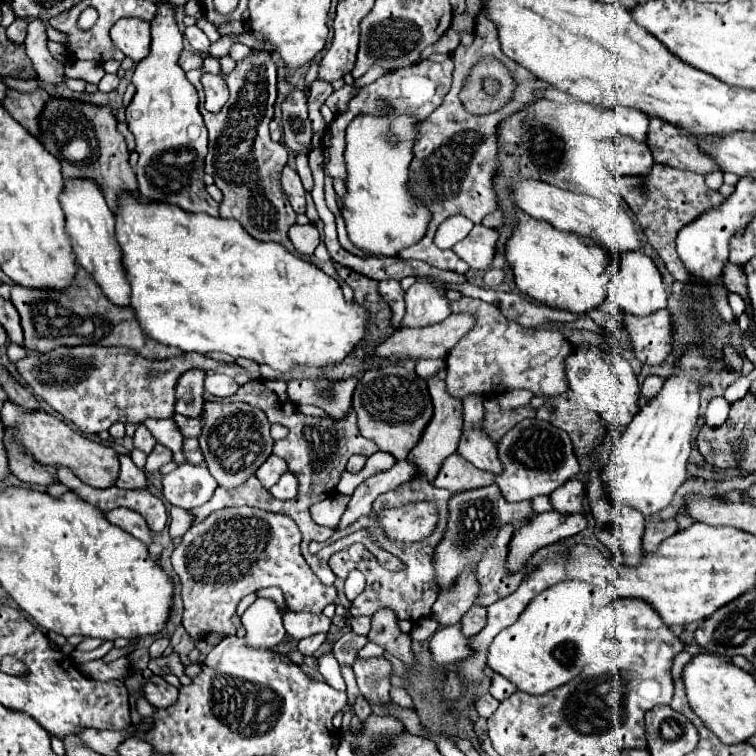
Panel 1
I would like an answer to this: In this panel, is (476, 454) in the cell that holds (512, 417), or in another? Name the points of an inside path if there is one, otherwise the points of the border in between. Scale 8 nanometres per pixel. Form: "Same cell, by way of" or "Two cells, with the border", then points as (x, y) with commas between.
Two cells, with the border (485, 398), (483, 400), (484, 412), (481, 426), (482, 429), (486, 432), (486, 435), (490, 437), (491, 442), (494, 442), (495, 446), (497, 446)

